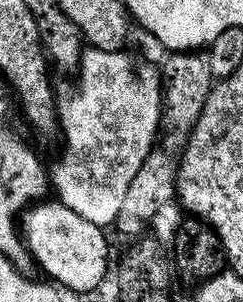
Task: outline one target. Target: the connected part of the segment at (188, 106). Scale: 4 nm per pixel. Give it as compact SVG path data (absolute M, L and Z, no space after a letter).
M177 50L167 52L162 63L158 65L160 76L163 81L163 108L162 124L164 132L161 134L158 146L150 153L148 159L141 164L139 171L132 179L131 186L128 187L127 194L124 195L123 204L117 215L114 227L129 239L141 236L146 223L170 201L173 202L177 192L177 169L178 159L183 146L186 145L190 137L190 131L195 126L196 119L200 117L200 112L204 109L204 102L210 94L214 78L211 75L211 61L209 54L204 51Z

